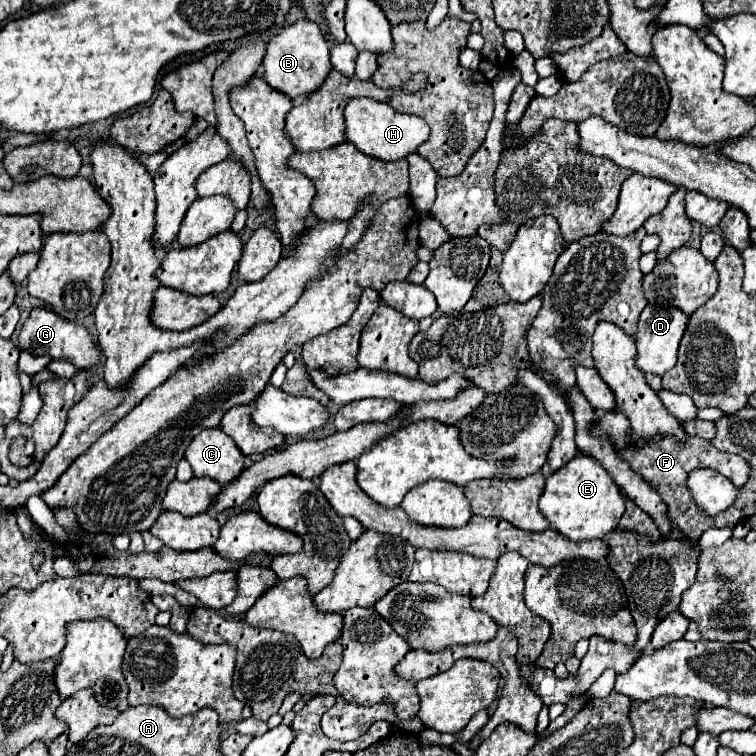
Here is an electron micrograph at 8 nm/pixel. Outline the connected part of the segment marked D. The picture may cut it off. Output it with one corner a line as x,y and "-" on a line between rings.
646,305
646,309
640,313
640,323
636,333
638,369
656,375
664,375
666,371
670,371
676,365
676,353
686,325
688,325
688,315
682,309
674,309
672,305

